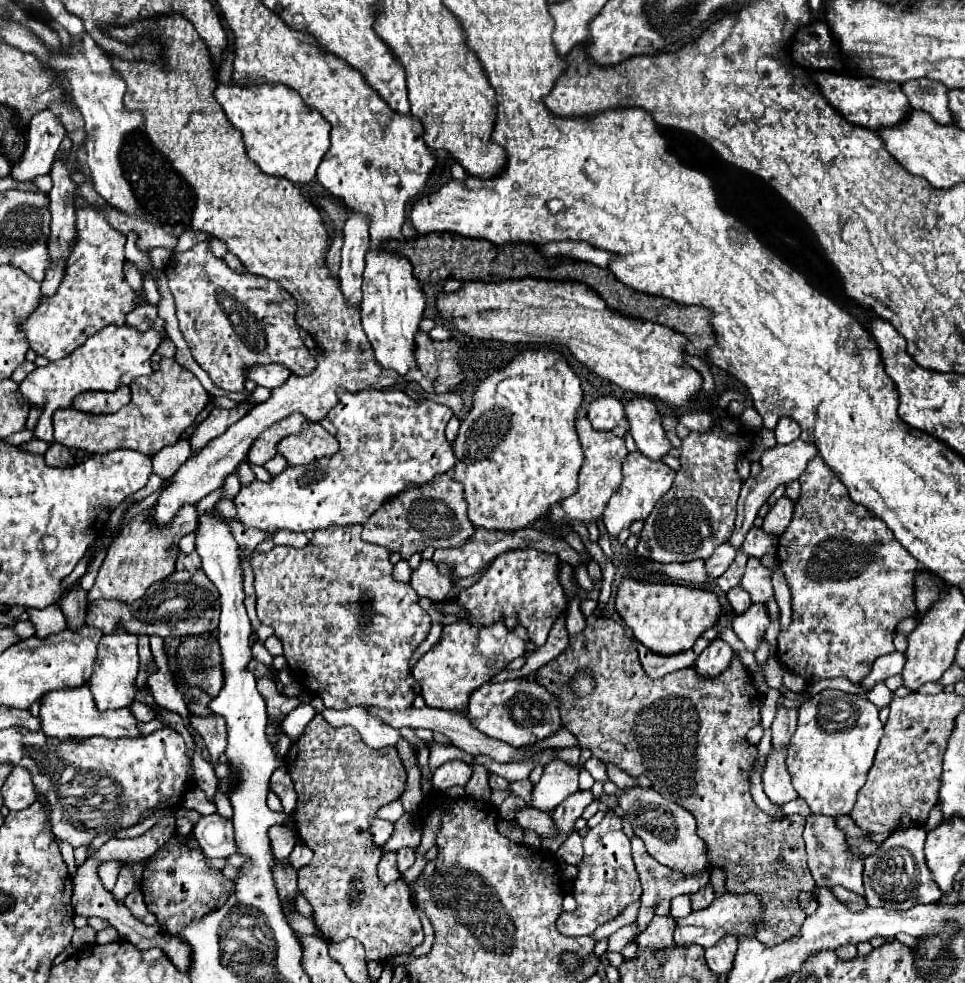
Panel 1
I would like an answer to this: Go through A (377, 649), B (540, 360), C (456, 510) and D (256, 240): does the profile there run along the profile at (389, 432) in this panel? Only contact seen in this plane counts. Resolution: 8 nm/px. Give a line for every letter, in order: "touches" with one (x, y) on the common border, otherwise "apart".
A: touches (338, 524)
B: touches (454, 456)
C: touches (403, 490)
D: touches (348, 391)

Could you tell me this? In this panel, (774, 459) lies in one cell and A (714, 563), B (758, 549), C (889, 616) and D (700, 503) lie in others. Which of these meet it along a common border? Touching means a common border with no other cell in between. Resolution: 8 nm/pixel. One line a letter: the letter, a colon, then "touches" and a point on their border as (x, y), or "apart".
A: touches (732, 545)
B: touches (744, 537)
C: touches (806, 467)
D: touches (735, 511)

